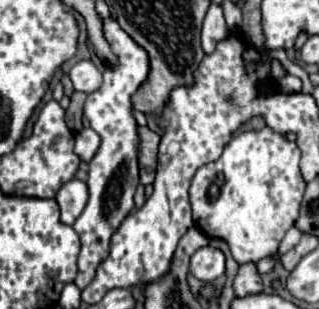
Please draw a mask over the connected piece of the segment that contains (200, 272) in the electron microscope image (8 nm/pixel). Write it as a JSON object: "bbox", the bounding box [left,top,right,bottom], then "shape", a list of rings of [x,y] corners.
{"bbox":[190,246,224,282],"shape":[[[204,246],[190,258],[190,274],[202,282],[212,282],[224,274],[224,254],[218,248]]]}

